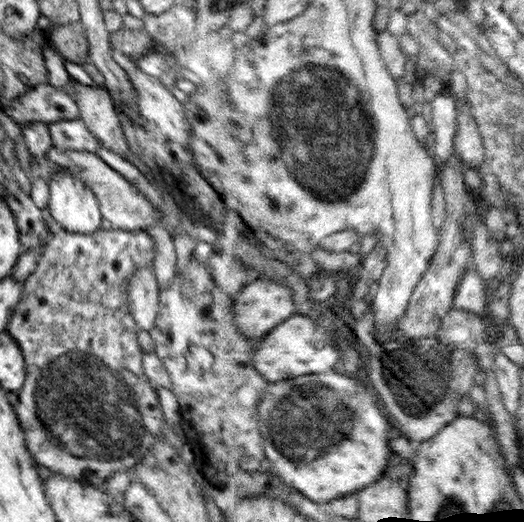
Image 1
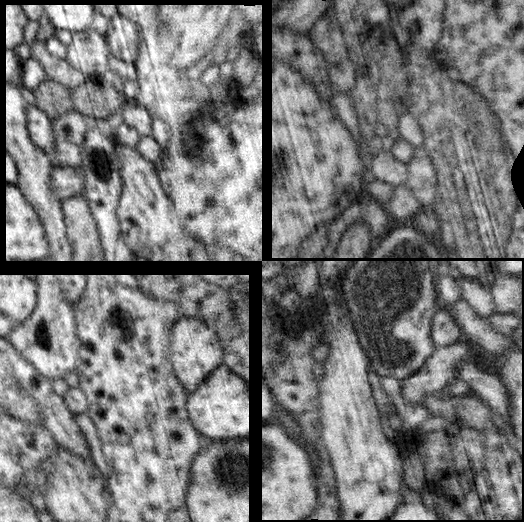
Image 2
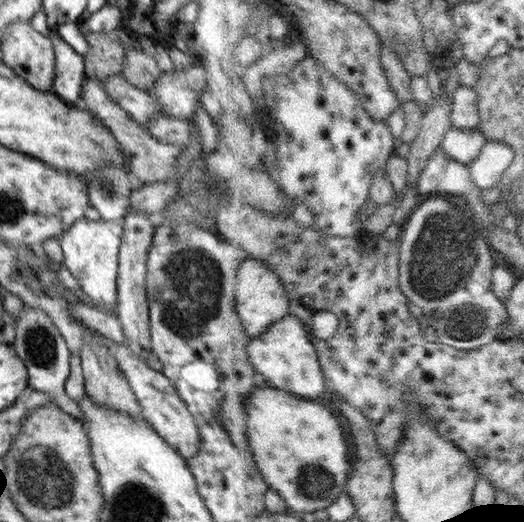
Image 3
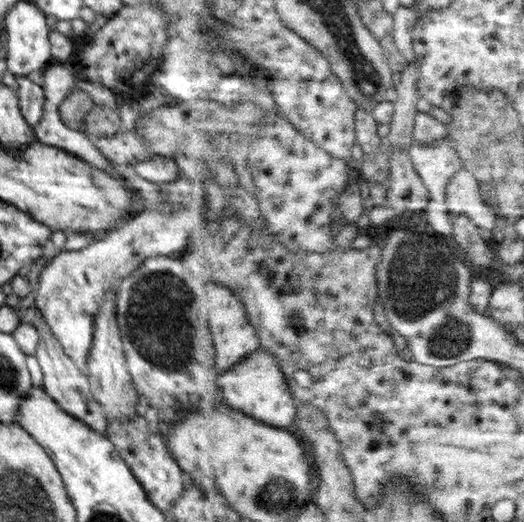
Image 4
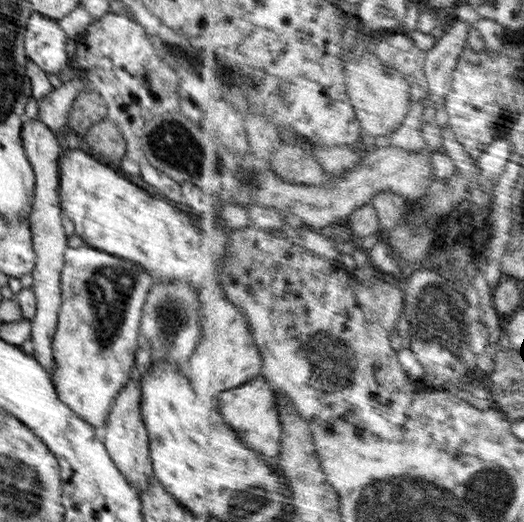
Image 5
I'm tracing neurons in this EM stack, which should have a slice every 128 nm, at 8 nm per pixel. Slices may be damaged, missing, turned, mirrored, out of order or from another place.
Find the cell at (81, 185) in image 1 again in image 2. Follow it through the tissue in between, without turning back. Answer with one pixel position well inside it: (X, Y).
(15, 293)

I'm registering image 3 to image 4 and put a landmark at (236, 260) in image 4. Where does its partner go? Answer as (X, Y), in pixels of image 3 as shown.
(272, 236)

